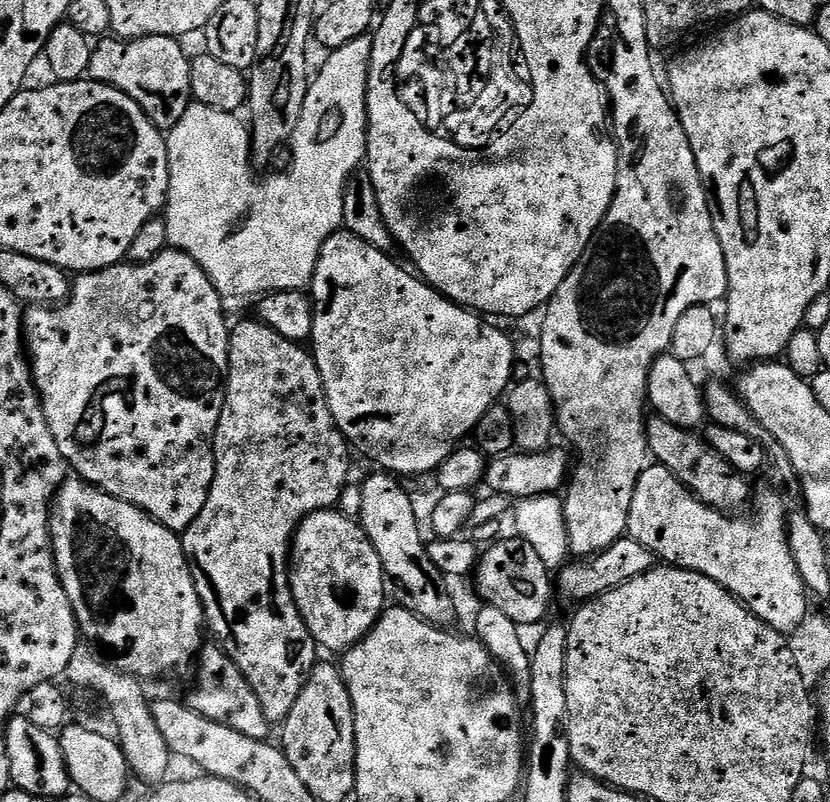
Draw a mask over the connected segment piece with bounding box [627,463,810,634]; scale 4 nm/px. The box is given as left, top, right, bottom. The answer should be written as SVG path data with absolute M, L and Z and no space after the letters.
M653 463L645 467L636 483L634 498L630 502L627 535L642 542L646 550L654 553L657 561L674 568L697 572L718 582L775 632L789 634L810 610L810 593L803 584L803 578L799 576L794 558L791 557L790 546L787 544L789 513L784 510L785 497L781 496L779 491L767 491L760 492L757 496L755 493L756 509L753 510L752 516L746 517L745 520L732 520L736 518L708 507L692 495L692 489L687 488L678 478L674 478L670 470L666 470L661 464Z

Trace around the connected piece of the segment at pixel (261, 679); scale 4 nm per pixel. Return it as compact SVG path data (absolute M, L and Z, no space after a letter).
M259 319L244 320L231 327L228 344L228 382L227 398L222 406L222 418L216 431L216 473L210 486L210 494L206 498L206 506L202 506L202 514L194 518L194 522L182 534L184 553L188 559L188 568L194 578L194 586L198 590L198 598L204 607L204 619L207 627L212 628L215 639L229 658L242 670L246 682L258 694L258 702L262 702L262 710L270 722L282 722L294 710L294 702L298 702L298 694L302 694L302 686L306 686L313 666L318 662L318 645L310 634L298 606L294 602L292 582L290 579L290 549L292 537L296 535L296 527L306 516L315 512L332 510L337 507L343 488L350 483L348 477L348 452L350 445L342 430L334 422L334 414L330 414L330 402L325 396L321 372L311 353L295 340L282 338L277 331L271 330Z

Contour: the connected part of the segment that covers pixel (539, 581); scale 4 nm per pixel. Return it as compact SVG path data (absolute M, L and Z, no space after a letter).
M500 538L495 541L487 549L488 552L479 557L474 573L474 581L476 580L476 592L484 599L483 603L487 607L494 610L502 610L502 614L506 614L506 618L510 618L518 626L524 624L536 624L548 612L548 603L552 600L552 592L554 596L554 584L548 581L550 569L542 566L542 558L538 558L538 554L534 551L534 546L530 546L530 542L519 538L511 538L512 540L504 540Z

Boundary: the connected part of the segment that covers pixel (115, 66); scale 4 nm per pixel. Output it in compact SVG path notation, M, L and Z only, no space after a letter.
M147 36L137 40L111 38L97 43L92 50L88 76L100 84L122 90L150 118L155 128L167 130L177 124L193 103L190 90L191 59L183 53L175 36Z

